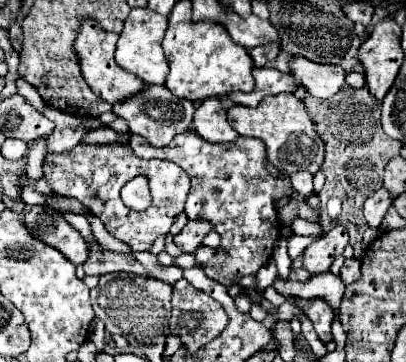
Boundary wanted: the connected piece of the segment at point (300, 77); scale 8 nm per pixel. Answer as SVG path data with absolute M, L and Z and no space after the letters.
M297 55L291 57L289 69L291 75L295 77L295 83L319 99L327 99L335 95L345 83L345 71L341 71L341 67L319 65L305 57L297 57Z

